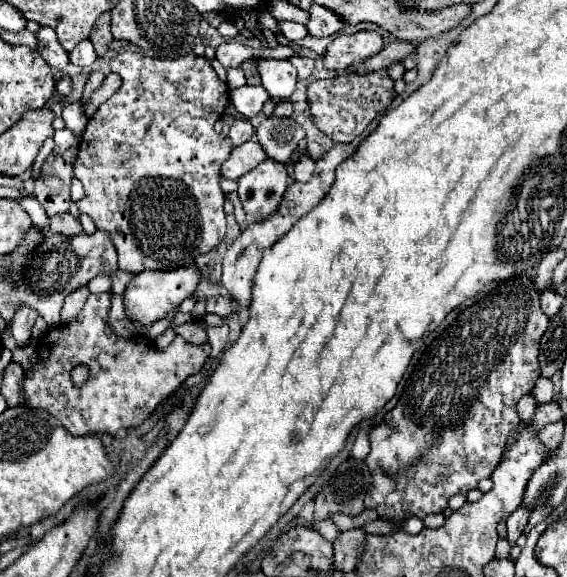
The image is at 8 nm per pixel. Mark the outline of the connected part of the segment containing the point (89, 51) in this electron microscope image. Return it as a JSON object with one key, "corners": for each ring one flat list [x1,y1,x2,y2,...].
{"corners":[[84,40,80,42,72,52,70,52,70,62,74,66,80,66,84,70,88,70,96,60,96,52,94,52,94,46,90,40]]}

